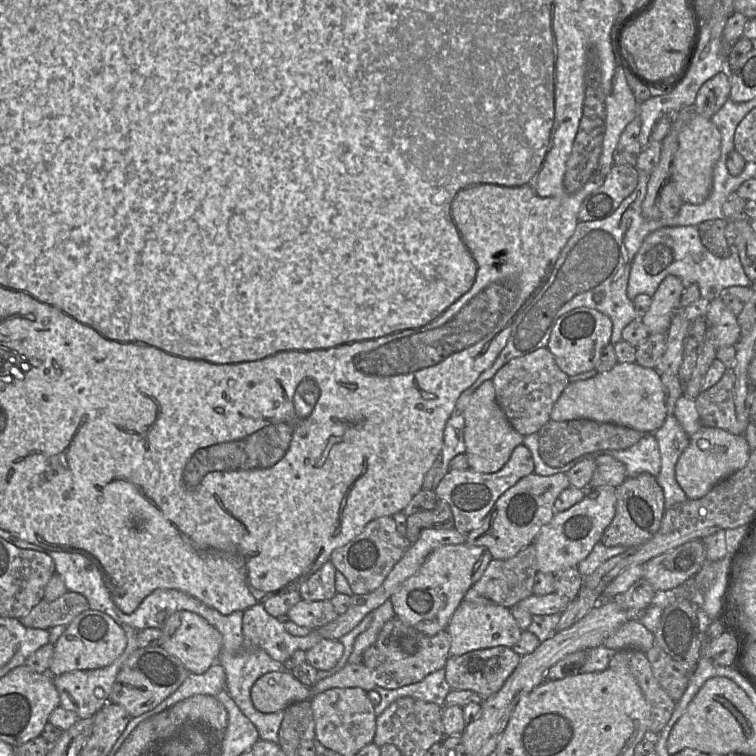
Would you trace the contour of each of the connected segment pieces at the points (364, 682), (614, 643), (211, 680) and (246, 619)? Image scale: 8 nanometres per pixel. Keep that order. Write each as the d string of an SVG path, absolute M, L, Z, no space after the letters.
M347 663L340 671L324 678L311 687L312 696L332 688L359 687L366 692L374 690L376 683L372 679L371 672L363 664Z
M633 618L618 628L602 645L616 651L633 648L646 653L654 644L654 633L637 618Z
M217 661L202 674L190 673L183 683L158 705L136 717L131 717L129 719L124 731L110 750L110 755L112 755L116 749L119 749L118 747L121 746L131 731L146 718L149 718L150 716L163 711L167 707L170 707L171 705L196 694L216 696L220 691L224 690L225 687L225 670Z
M262 604L243 611L242 632L246 647L260 648L280 663L296 650L308 651L323 639L316 631L302 637L291 635Z

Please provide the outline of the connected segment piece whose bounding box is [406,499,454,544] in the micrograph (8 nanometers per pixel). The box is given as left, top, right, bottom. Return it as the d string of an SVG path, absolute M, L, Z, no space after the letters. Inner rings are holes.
M438 499L432 510L414 513L407 517L406 538L410 544L414 544L424 529L452 529L454 517L449 505Z

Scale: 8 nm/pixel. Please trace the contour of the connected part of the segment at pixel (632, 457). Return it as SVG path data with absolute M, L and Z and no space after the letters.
M645 433L636 444L628 449L603 451L603 453L624 464L627 478L644 472L657 477L661 470L659 446L652 433Z

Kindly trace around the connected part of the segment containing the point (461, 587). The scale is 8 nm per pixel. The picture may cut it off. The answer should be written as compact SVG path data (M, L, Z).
M463 543L434 550L419 570L390 597L395 617L428 636L446 630L465 594L482 577L491 560L491 553L485 546Z

